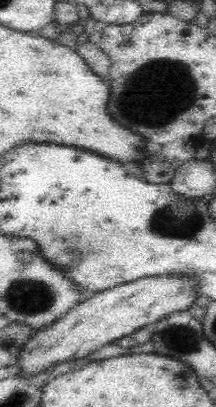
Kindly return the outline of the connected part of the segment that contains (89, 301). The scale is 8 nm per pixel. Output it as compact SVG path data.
M142 278L85 297L57 321L45 325L26 341L17 360L22 376L32 376L54 364L84 358L106 343L128 336L138 328L158 322L168 314L188 310L196 295L191 278Z

